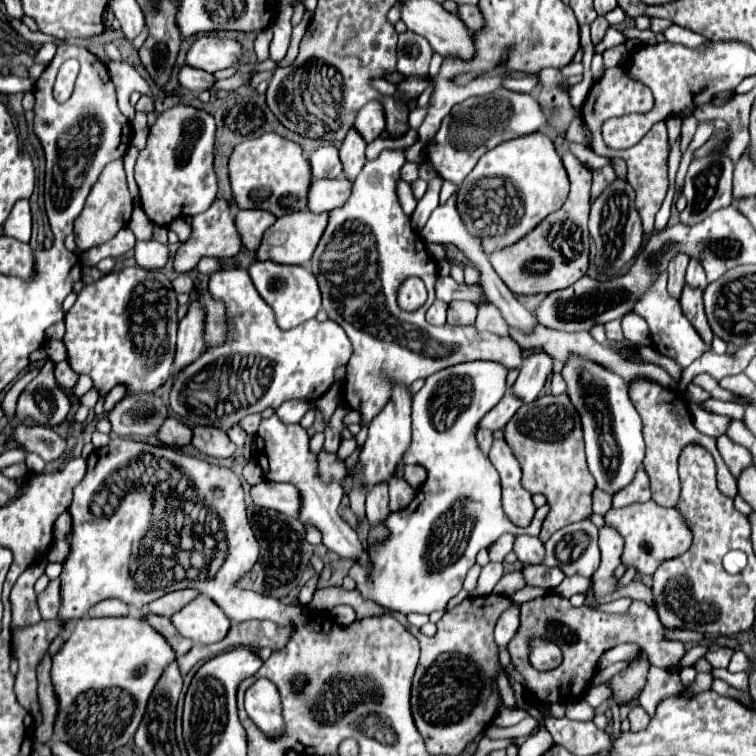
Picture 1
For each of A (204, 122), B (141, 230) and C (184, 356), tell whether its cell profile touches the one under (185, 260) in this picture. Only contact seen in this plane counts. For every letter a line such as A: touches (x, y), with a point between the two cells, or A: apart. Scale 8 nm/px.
A: touches (206, 209)
B: apart
C: apart

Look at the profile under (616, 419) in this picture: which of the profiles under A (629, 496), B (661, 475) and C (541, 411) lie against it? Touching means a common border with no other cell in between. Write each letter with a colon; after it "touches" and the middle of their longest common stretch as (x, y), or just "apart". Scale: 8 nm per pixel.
A: touches (628, 483)
B: touches (641, 422)
C: touches (582, 437)

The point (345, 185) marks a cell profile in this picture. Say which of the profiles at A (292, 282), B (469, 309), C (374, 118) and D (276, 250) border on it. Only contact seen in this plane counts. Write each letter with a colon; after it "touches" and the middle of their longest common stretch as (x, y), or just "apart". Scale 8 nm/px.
A: apart
B: apart
C: apart
D: touches (317, 212)

